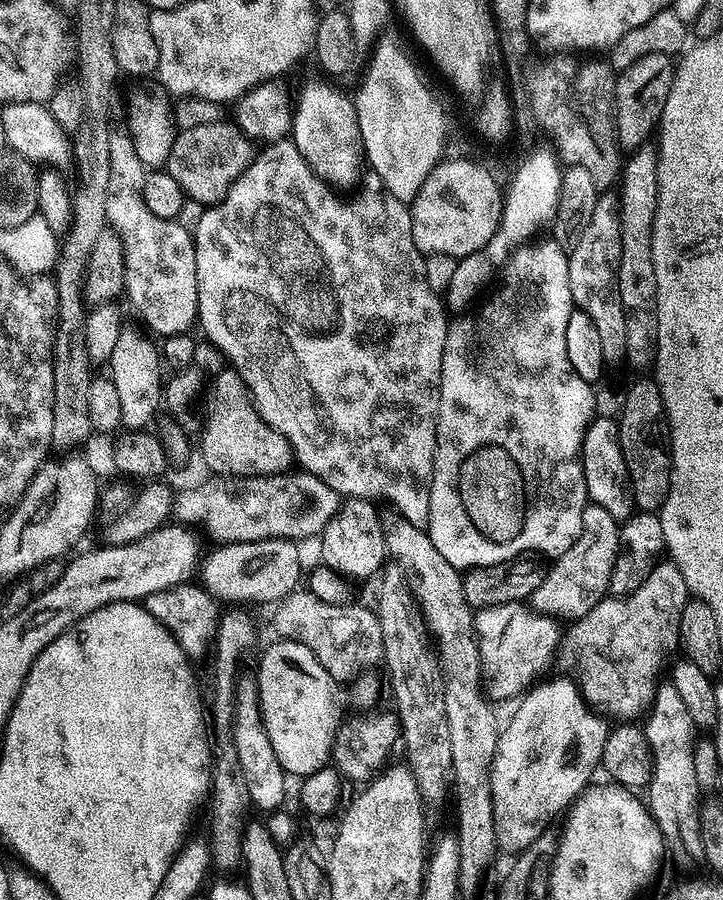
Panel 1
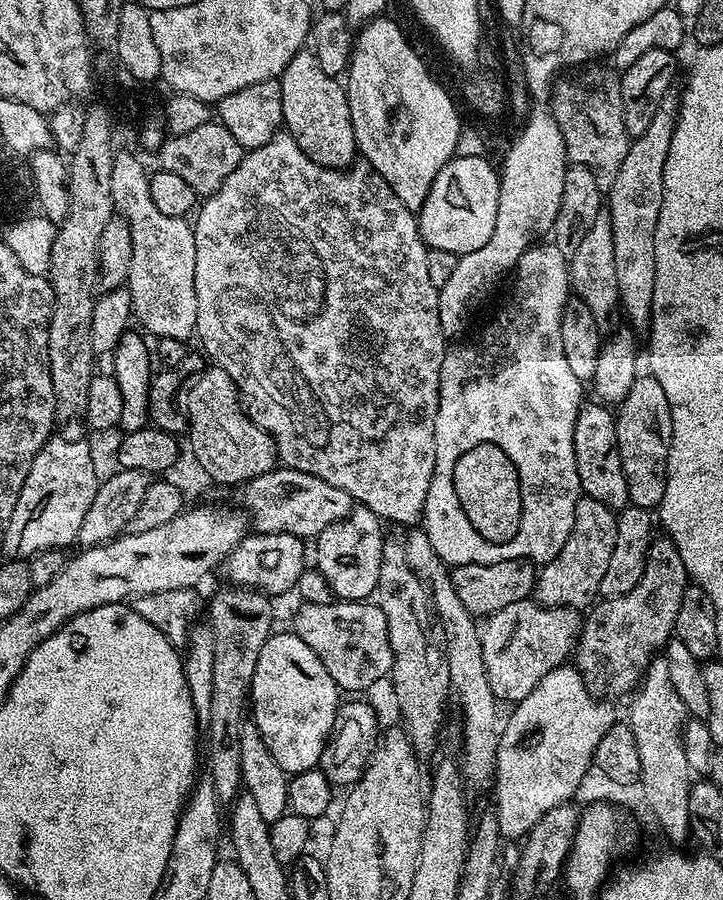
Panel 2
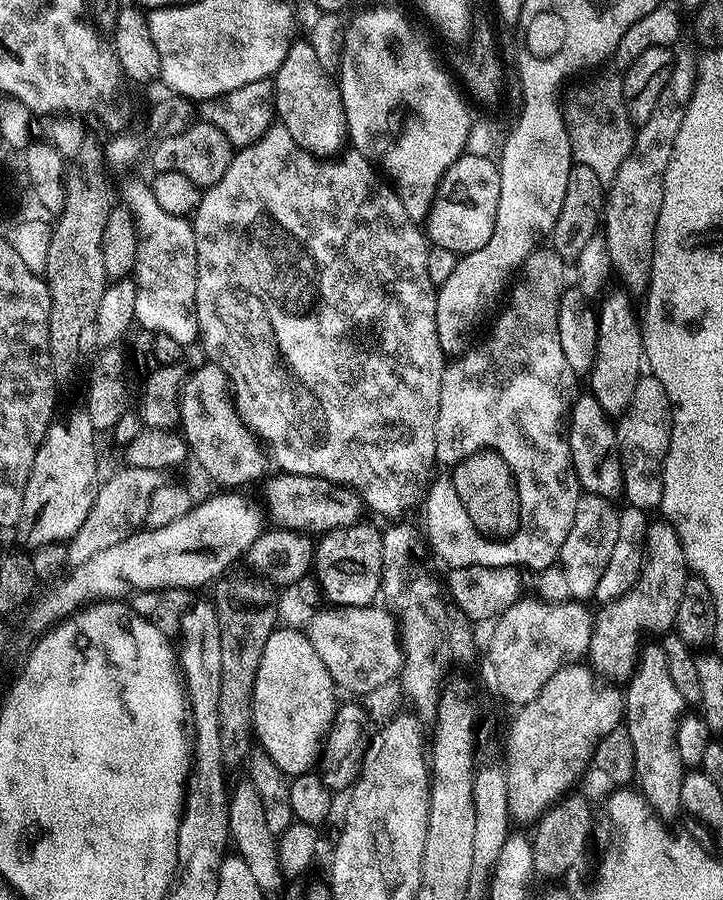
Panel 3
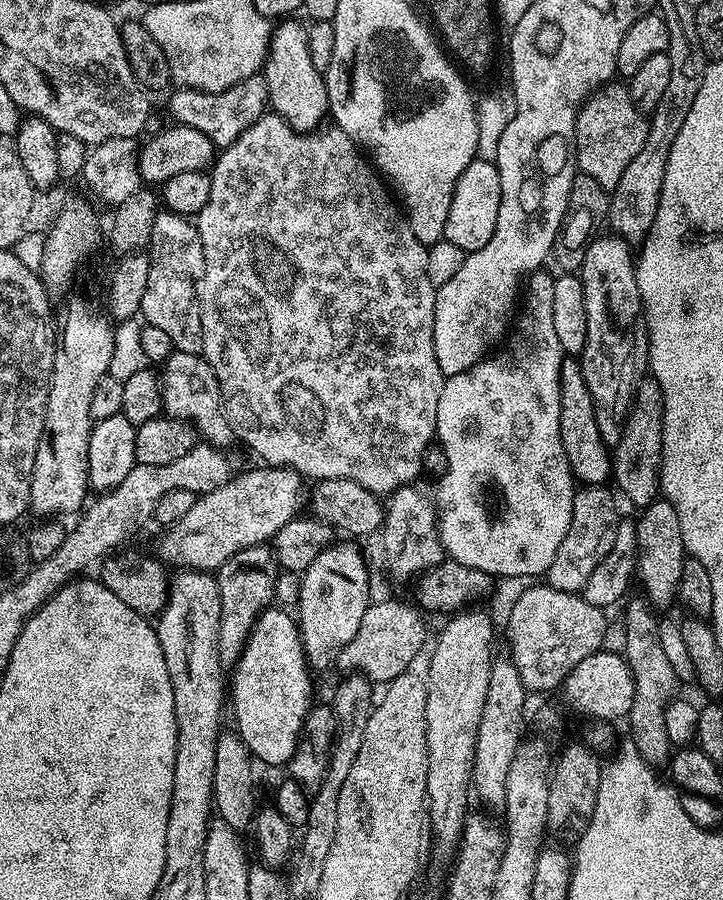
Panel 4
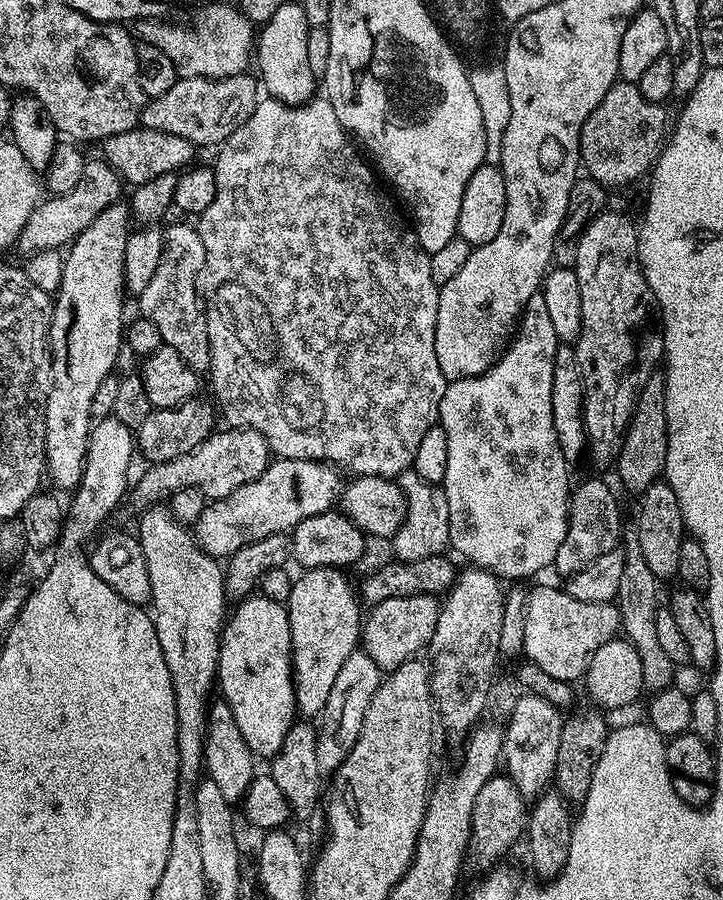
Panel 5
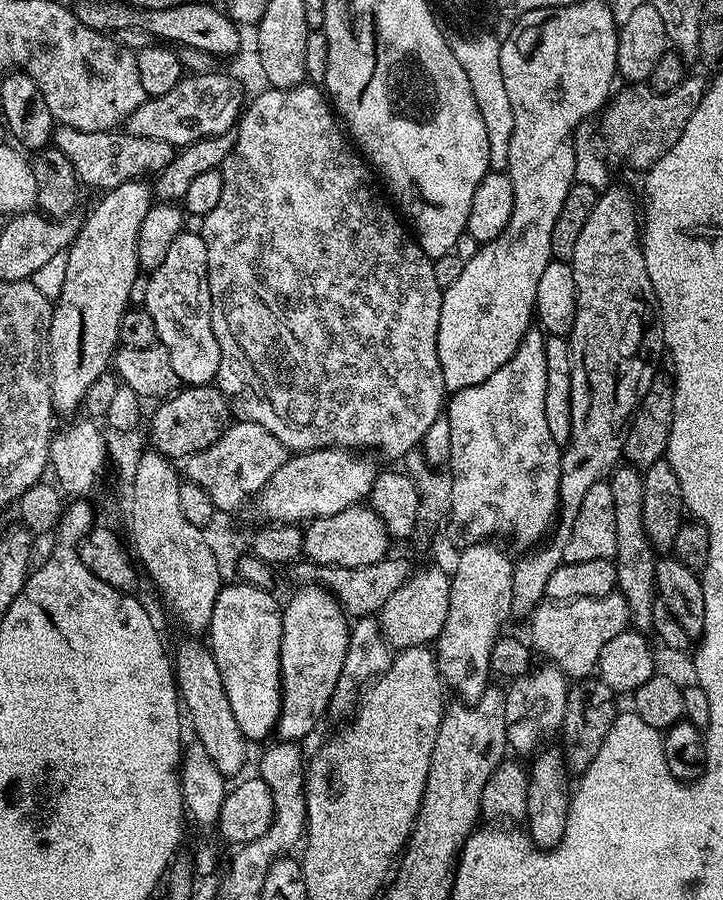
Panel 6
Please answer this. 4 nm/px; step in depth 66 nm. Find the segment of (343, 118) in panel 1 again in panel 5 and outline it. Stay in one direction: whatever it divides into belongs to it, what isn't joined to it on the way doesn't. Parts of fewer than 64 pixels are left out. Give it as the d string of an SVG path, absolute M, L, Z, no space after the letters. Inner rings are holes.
M299 2L284 3L259 29L254 40L254 64L260 67L263 91L271 99L297 106L303 106L313 99L315 92L312 91L315 88L317 91L318 77L314 70L310 70L310 58L306 51L308 30L306 14Z

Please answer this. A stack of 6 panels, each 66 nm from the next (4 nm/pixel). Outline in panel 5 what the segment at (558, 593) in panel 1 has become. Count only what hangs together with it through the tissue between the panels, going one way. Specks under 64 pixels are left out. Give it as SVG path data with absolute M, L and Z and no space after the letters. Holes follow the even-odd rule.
M584 480L580 485L573 487L570 492L568 501L568 529L566 530L566 538L562 542L562 546L558 546L558 554L556 555L555 571L560 571L564 578L578 574L580 570L586 566L590 566L590 562L594 562L594 558L598 558L602 554L606 554L610 550L618 547L622 540L622 527L620 528L620 504L616 501L616 496L612 493L612 488L604 480Z

